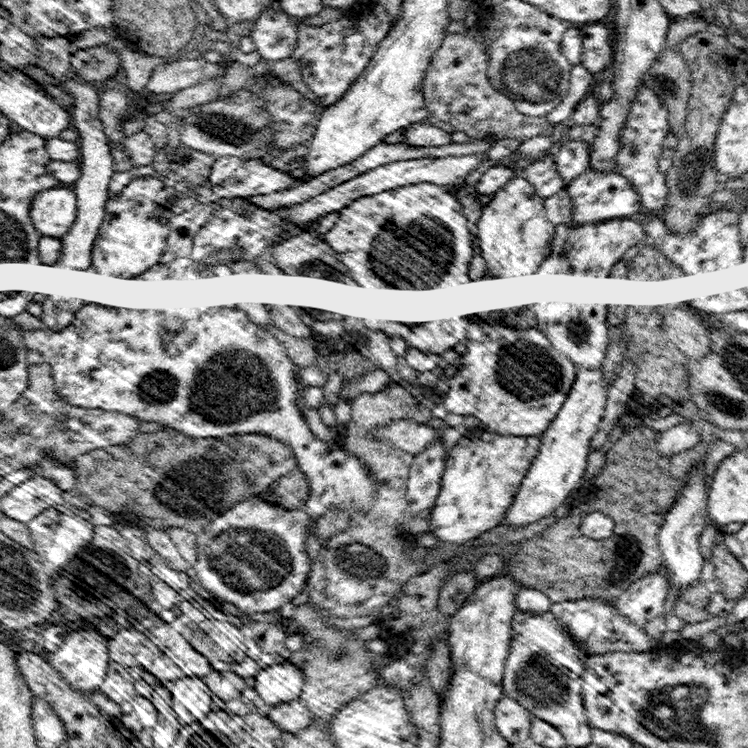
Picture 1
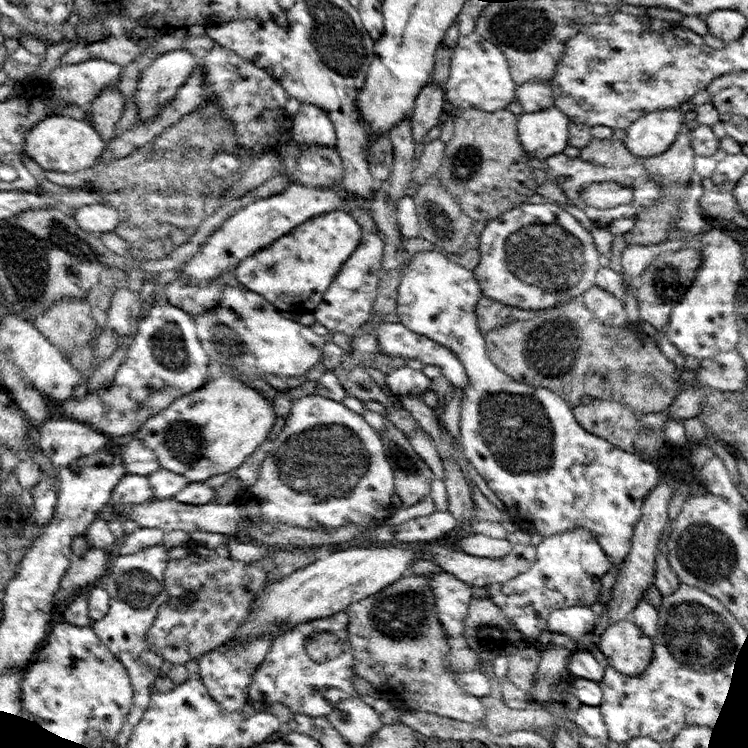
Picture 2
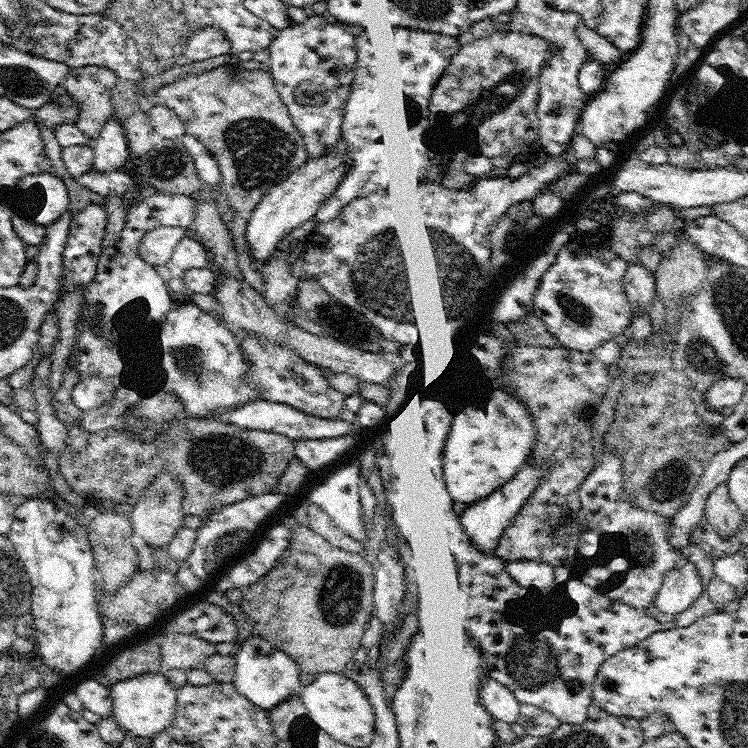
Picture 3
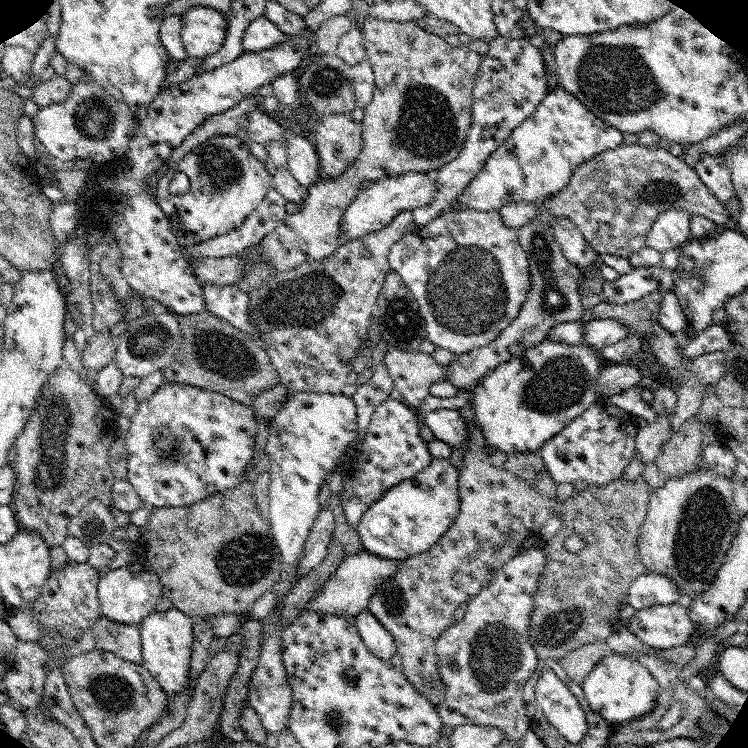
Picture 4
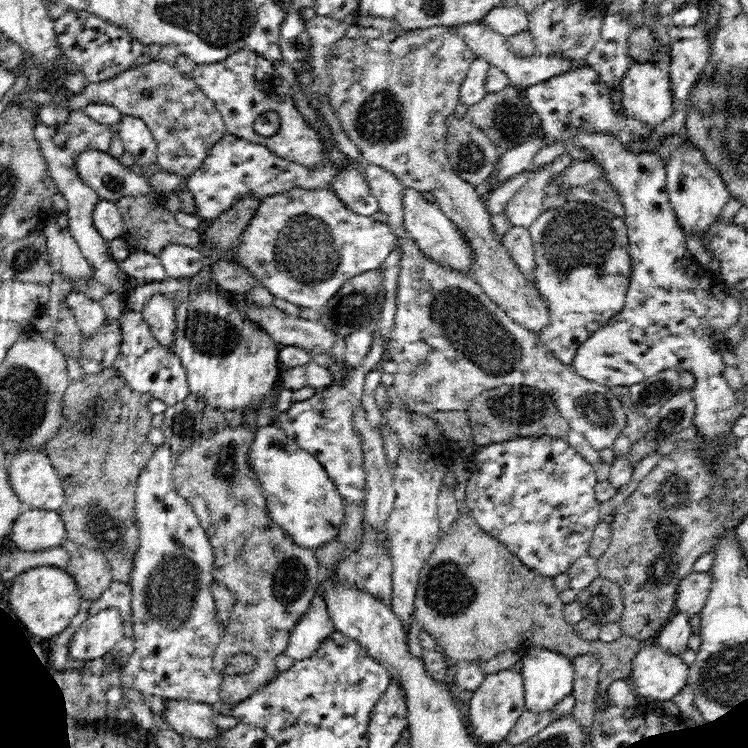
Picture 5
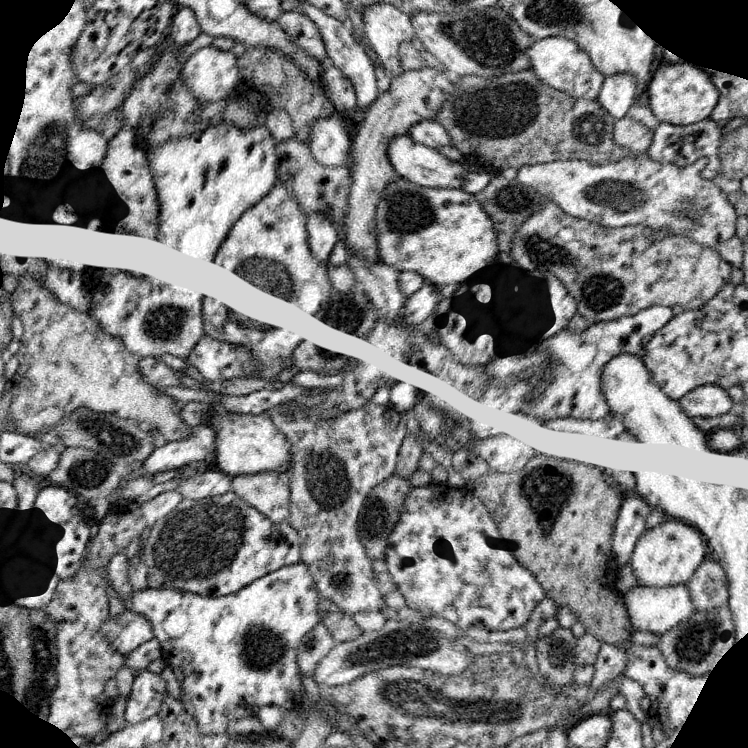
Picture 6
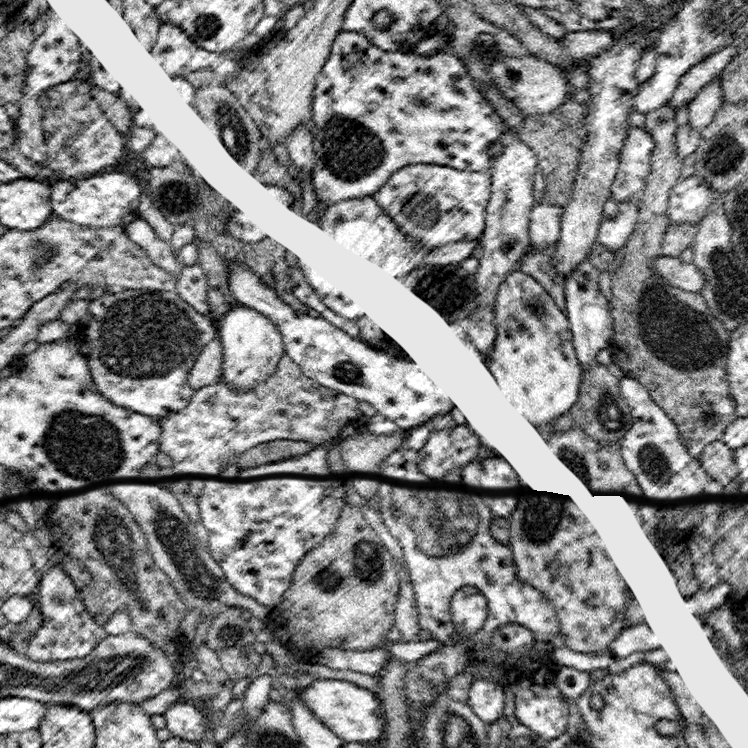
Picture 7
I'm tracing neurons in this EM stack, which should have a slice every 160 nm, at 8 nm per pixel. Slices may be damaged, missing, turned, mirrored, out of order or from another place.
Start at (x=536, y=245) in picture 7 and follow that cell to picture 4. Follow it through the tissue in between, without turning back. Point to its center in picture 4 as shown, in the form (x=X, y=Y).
(x=599, y=334)

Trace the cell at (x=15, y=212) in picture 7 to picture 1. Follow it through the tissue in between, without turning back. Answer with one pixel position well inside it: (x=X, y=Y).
(x=54, y=212)

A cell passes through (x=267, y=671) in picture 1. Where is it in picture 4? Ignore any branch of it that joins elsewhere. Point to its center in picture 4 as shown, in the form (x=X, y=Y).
(x=128, y=596)

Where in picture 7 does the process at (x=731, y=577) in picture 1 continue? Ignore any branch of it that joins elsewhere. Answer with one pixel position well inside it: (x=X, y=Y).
(x=718, y=460)

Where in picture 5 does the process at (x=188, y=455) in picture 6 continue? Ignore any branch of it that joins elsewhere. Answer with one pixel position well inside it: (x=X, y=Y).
(x=517, y=159)

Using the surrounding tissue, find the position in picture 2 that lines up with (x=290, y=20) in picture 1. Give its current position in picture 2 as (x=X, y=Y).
(x=331, y=720)

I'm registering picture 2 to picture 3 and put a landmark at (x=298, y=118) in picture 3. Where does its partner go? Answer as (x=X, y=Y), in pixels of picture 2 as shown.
(x=345, y=629)

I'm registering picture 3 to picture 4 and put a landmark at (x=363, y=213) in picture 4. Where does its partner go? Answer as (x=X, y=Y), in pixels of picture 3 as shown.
(x=256, y=257)

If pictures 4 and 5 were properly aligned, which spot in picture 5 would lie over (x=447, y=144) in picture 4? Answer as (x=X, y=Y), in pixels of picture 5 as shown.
(x=364, y=134)

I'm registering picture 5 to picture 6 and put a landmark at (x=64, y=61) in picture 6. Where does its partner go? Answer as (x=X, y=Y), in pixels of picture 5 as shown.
(x=133, y=2)

